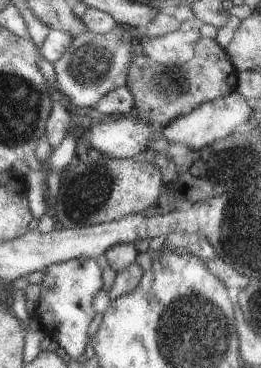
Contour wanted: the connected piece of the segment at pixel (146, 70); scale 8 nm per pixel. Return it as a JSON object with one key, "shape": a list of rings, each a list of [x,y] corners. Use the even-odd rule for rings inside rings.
{"shape":[[[200,37],[192,57],[180,68],[164,67],[138,50],[132,53],[125,86],[132,96],[132,112],[158,131],[202,103],[228,95],[235,89],[237,72],[214,39]]]}

